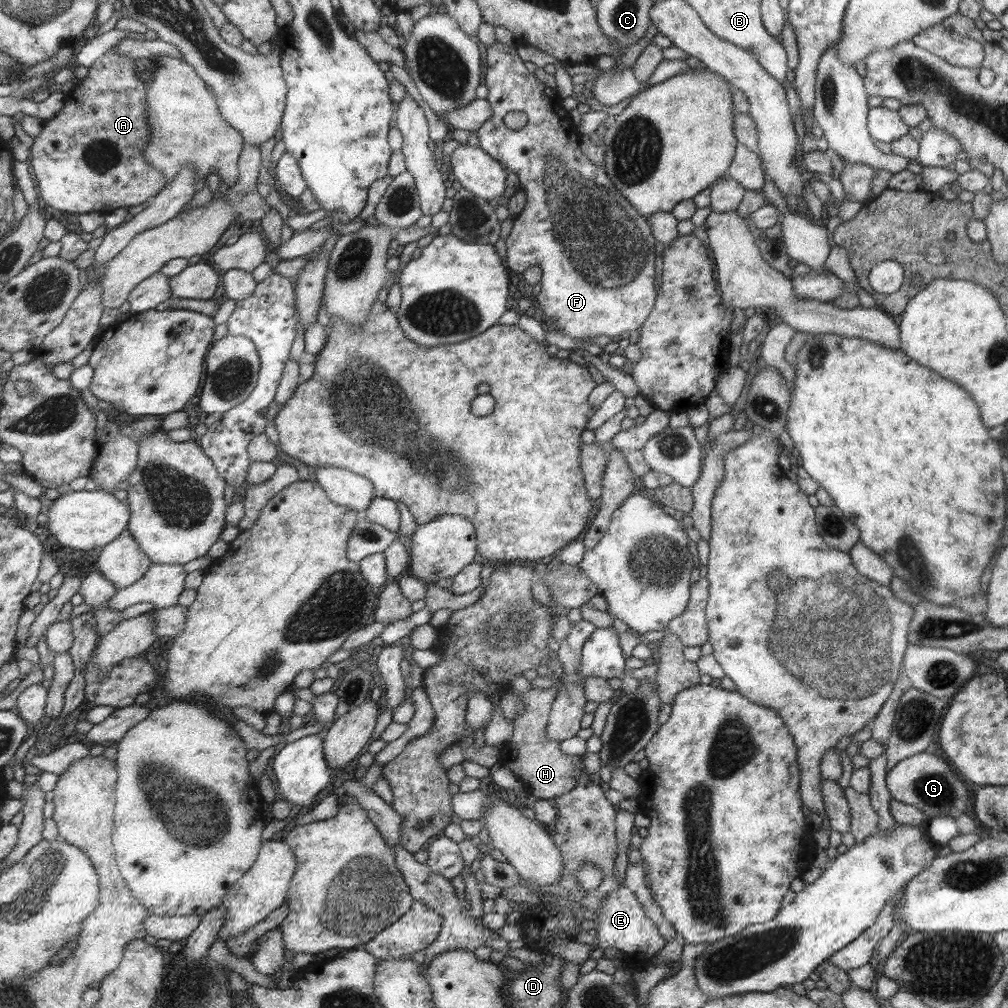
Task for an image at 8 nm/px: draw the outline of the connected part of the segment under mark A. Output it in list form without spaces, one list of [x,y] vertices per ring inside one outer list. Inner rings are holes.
[[[115,46],[96,61],[84,85],[67,94],[64,110],[55,119],[46,121],[44,132],[34,140],[30,163],[48,210],[59,209],[79,215],[100,211],[107,215],[118,208],[130,208],[151,200],[164,188],[168,178],[158,168],[150,167],[145,152],[149,145],[148,84],[144,88],[136,78],[132,60]]]

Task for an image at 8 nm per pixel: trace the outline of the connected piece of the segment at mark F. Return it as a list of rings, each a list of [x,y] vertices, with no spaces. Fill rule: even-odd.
[[[496,41],[492,46],[487,48],[484,65],[486,68],[485,86],[488,88],[486,100],[490,103],[492,114],[476,131],[480,141],[480,149],[484,150],[488,155],[493,156],[507,171],[516,174],[519,180],[518,188],[526,194],[525,205],[521,213],[515,216],[513,229],[505,241],[507,248],[506,262],[511,272],[524,273],[525,270],[528,270],[532,266],[538,266],[541,269],[540,282],[542,287],[540,293],[534,298],[534,302],[540,313],[539,316],[541,318],[548,318],[549,322],[554,321],[557,326],[556,330],[560,330],[572,338],[586,340],[598,335],[618,336],[618,334],[622,334],[626,330],[632,331],[640,328],[640,326],[645,324],[645,320],[649,317],[649,314],[653,312],[652,308],[654,308],[654,300],[656,300],[656,286],[654,286],[654,272],[656,272],[656,268],[654,268],[654,260],[656,260],[654,244],[656,244],[656,240],[654,240],[655,235],[653,234],[652,226],[649,225],[648,219],[642,213],[638,216],[637,207],[617,189],[617,186],[614,186],[612,180],[608,180],[608,176],[606,176],[607,172],[604,172],[598,166],[592,166],[592,162],[582,154],[582,150],[580,150],[580,138],[578,138],[578,132],[572,130],[570,116],[560,116],[560,114],[564,114],[562,112],[563,98],[560,98],[553,89],[542,86],[536,80],[536,76],[526,70],[526,66],[524,66],[521,56],[518,56],[516,48],[510,48],[510,46],[500,44],[500,42]],[[514,110],[524,112],[528,118],[527,125],[520,130],[512,130],[506,127],[504,123],[504,116],[508,112],[514,112]]]

